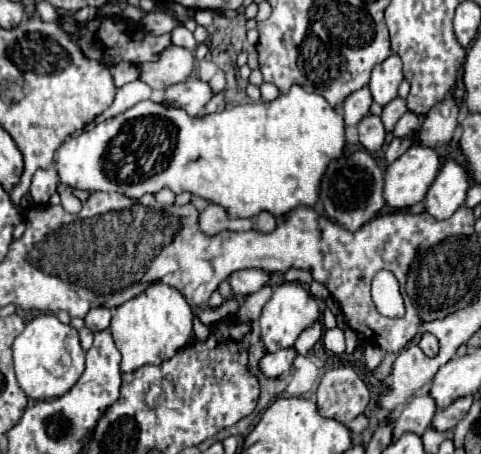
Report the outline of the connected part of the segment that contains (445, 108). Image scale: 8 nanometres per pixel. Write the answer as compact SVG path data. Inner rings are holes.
M451 97L433 105L431 111L425 115L425 121L419 131L421 145L439 147L449 143L457 127L457 115L459 115L457 103Z

